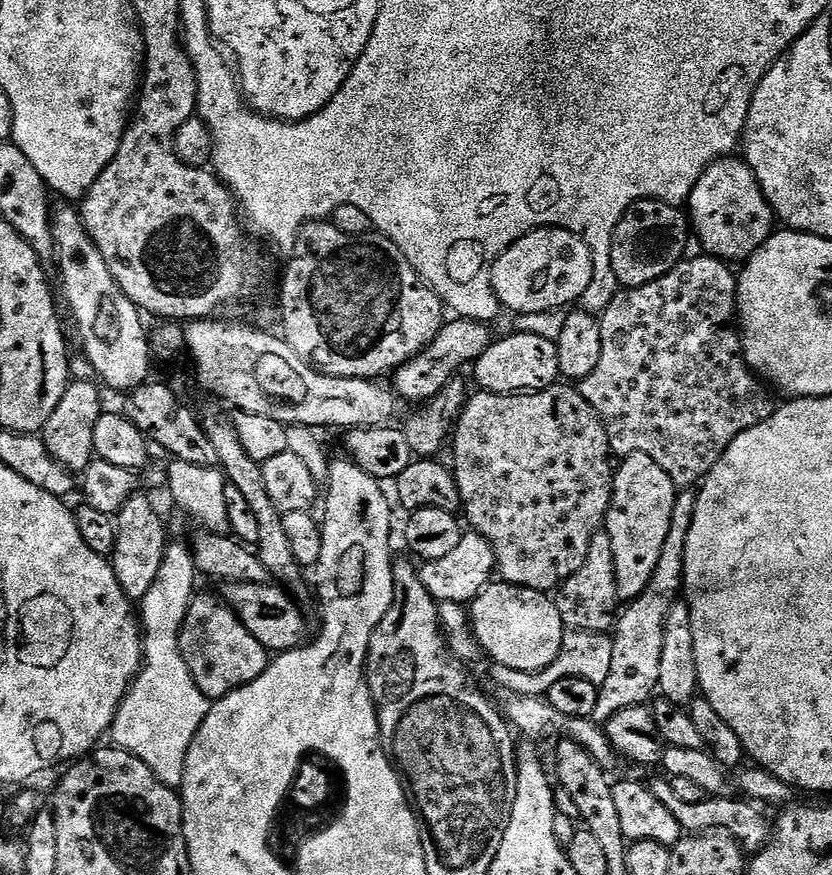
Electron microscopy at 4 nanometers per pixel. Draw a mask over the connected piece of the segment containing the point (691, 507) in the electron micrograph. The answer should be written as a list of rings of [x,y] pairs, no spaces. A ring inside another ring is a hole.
[[[683,489],[677,493],[674,512],[671,515],[670,532],[666,536],[666,543],[662,546],[662,558],[658,558],[654,578],[650,578],[650,586],[646,586],[642,595],[627,601],[626,607],[619,613],[612,636],[614,659],[610,661],[610,674],[606,682],[598,686],[600,690],[598,706],[594,706],[594,714],[591,717],[601,726],[607,724],[610,718],[614,718],[614,714],[630,710],[630,706],[647,705],[657,695],[660,687],[658,666],[662,663],[664,627],[672,605],[682,596],[686,538],[693,524],[696,498],[697,493],[691,489]]]

